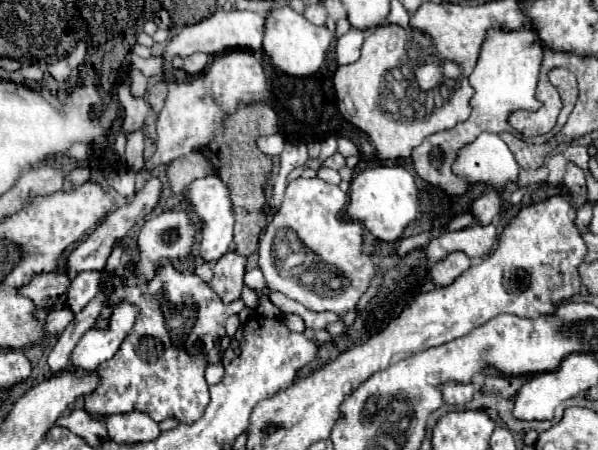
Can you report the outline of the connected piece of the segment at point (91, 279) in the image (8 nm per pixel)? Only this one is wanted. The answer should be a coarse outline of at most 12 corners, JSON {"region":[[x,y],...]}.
{"region":[[79,272],[67,306],[81,312],[97,294],[101,272]]}

